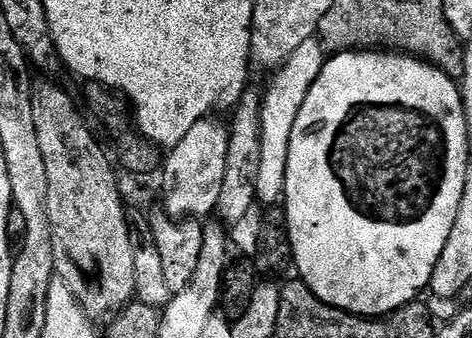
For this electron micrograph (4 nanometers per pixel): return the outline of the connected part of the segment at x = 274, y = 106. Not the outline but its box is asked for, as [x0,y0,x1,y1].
[256,38,325,206]

